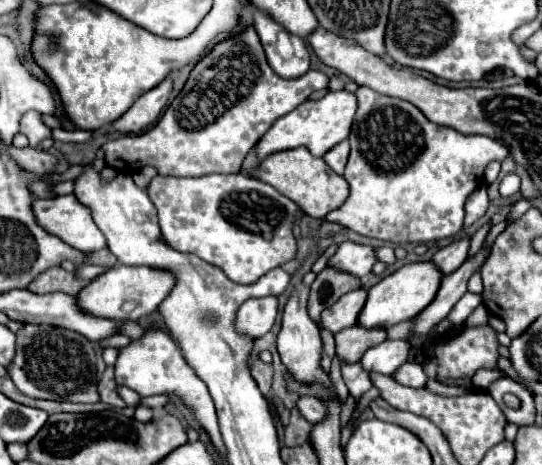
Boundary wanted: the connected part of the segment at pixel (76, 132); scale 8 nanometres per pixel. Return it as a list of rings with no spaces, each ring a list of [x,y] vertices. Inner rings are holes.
[[[51,129],[54,140],[81,143],[91,137],[92,132],[82,129]]]

